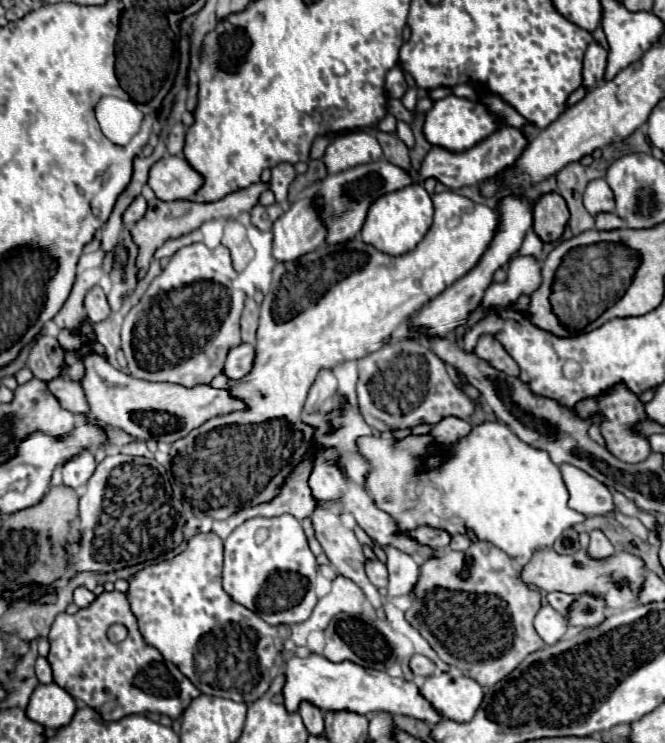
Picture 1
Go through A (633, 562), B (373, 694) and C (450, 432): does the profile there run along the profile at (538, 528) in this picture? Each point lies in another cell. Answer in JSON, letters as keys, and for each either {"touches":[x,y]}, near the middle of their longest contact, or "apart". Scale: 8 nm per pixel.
{"A":{"touches":[533,555]},"B":"apart","C":{"touches":[456,441]}}

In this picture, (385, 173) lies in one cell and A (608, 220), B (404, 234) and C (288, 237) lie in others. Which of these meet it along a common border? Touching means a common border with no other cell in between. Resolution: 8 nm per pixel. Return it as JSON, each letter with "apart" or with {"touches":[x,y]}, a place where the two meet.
{"A":"apart","B":{"touches":[380,196]},"C":{"touches":[323,223]}}

